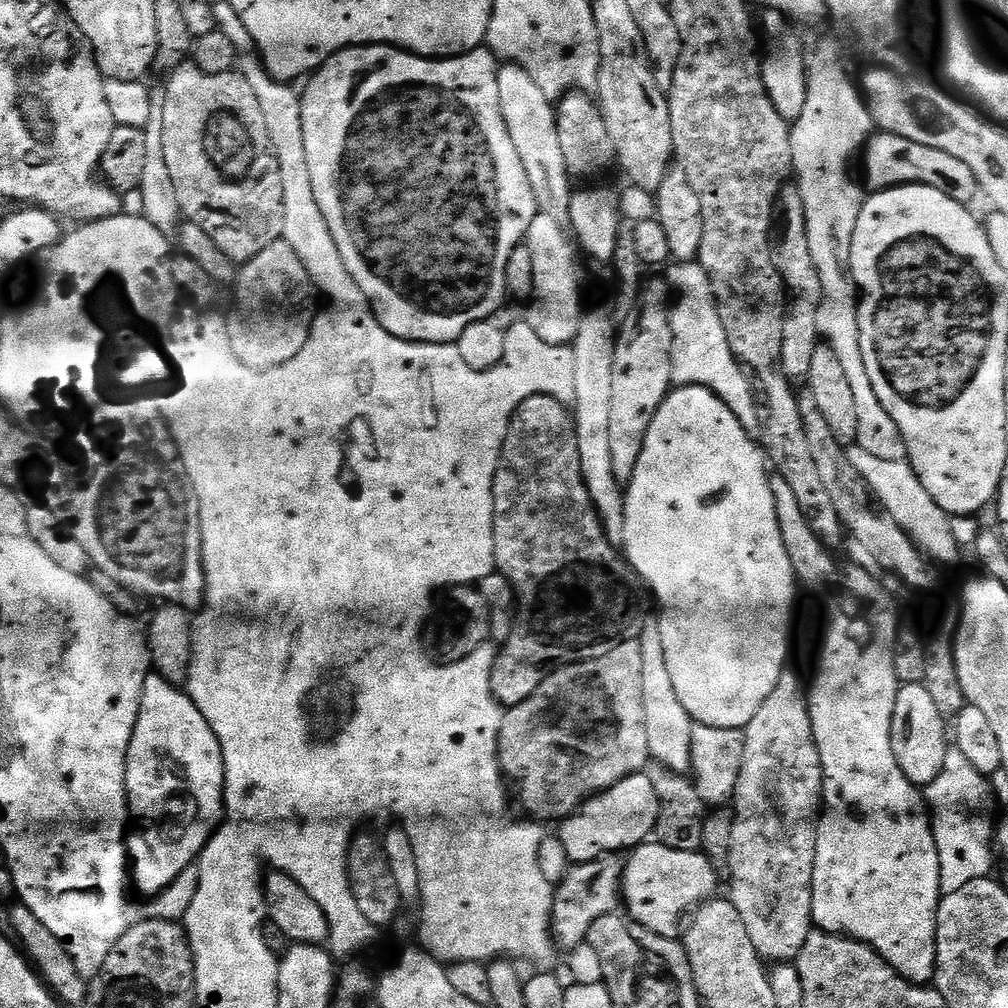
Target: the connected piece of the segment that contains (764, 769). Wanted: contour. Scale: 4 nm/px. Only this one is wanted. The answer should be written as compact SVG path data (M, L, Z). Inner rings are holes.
M792 670L785 671L783 678L774 686L770 698L762 702L762 707L758 709L758 714L750 718L750 722L742 729L744 734L744 753L742 754L742 770L738 774L738 786L734 797L736 812L732 816L732 833L730 834L730 850L726 867L732 875L732 893L730 899L732 905L742 914L742 922L746 922L746 934L750 934L750 942L754 942L754 950L759 954L764 962L792 962L797 954L802 950L806 938L812 931L812 879L814 878L814 858L816 857L816 830L822 811L822 801L824 798L824 771L822 762L818 754L818 746L812 737L812 723L808 718L808 708L806 694L802 685L802 680L792 673Z

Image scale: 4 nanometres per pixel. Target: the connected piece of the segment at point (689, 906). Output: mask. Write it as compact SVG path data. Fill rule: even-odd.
M645 842L640 844L629 856L632 857L627 857L622 881L623 907L628 907L629 913L627 912L627 915L633 925L650 930L654 934L662 934L662 938L679 937L682 932L680 919L684 915L687 917L689 913L699 908L704 901L713 899L717 895L717 865L709 860L703 851L687 852L686 850L674 850L670 846L662 846L658 842Z

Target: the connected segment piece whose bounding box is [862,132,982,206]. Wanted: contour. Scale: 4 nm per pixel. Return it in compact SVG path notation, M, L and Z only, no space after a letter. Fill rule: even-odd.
M889 132L873 135L862 153L862 164L863 160L864 168L868 171L867 187L872 190L921 184L942 190L942 194L965 206L975 205L975 200L979 201L982 196L978 178L974 178L972 171L959 158L953 158L942 150L930 150L930 146L918 146L918 142L906 142L906 138L898 138Z

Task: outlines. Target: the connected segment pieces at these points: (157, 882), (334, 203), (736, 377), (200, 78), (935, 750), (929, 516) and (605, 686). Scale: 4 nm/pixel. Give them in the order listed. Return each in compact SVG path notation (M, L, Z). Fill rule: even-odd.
M149 674L144 679L142 686L142 698L138 710L138 722L134 726L134 734L130 738L130 746L126 754L126 794L128 795L128 818L129 825L126 829L126 843L128 845L128 858L130 861L130 880L144 898L155 898L161 892L166 891L183 872L189 871L199 861L201 850L208 845L212 833L216 831L221 823L224 810L224 759L222 758L222 746L218 746L218 738L214 730L202 718L198 706L188 697L187 691L181 690L177 685L171 684L169 680Z
M363 44L334 54L321 68L311 73L307 81L309 84L302 88L302 142L306 142L306 163L310 166L310 182L314 185L318 210L322 210L322 218L326 218L326 226L330 226L334 246L338 246L338 254L342 254L342 262L350 278L354 278L358 290L362 290L368 300L373 316L389 334L400 340L451 345L466 326L493 319L508 296L506 262L510 262L510 254L525 243L530 222L534 222L538 215L534 190L530 190L526 170L522 170L522 158L518 158L518 150L514 150L514 142L510 142L510 134L502 118L497 71L496 57L484 46L461 56L429 58L413 56L400 48L391 48L389 44Z
M692 266L685 268L688 268L685 272L676 272L670 279L671 287L681 292L677 300L675 297L670 312L673 381L684 386L697 384L700 388L709 388L732 411L734 418L749 434L755 433L758 429L758 410L754 406L752 387L726 342L726 330L722 330L722 322L716 313L716 304L712 301L712 291L704 269L699 266L694 269Z
M185 62L167 77L164 84L166 104L163 107L163 153L167 169L174 182L183 219L189 224L202 226L206 234L226 254L243 266L250 258L262 254L266 246L284 235L284 207L282 206L282 178L278 174L278 162L270 149L266 134L266 122L254 90L239 71L210 74ZM236 148L260 148L257 152L240 152Z
M921 683L900 684L894 698L894 712L890 722L890 746L894 750L894 758L906 774L910 783L927 786L938 778L942 771L942 762L946 762L946 754L950 747L950 732L944 729L946 719L934 706L930 693Z
M859 446L847 449L848 461L854 470L868 483L868 489L879 500L880 505L898 522L898 526L914 541L917 548L937 565L952 564L960 556L960 544L956 541L956 532L952 529L953 517L926 494L926 486L914 474L912 465L907 462L885 462L874 458L874 454L866 454Z
M627 640L622 642L622 646L610 650L610 654L602 654L602 658L594 658L590 662L578 662L577 664L560 668L554 674L546 677L542 682L542 686L538 686L538 690L534 690L534 694L530 694L530 698L526 698L521 704L511 705L505 711L502 730L498 734L496 756L500 760L500 771L503 772L505 781L510 785L515 799L517 796L520 799L521 806L532 815L529 817L535 818L540 822L545 822L544 820L563 822L574 812L582 809L584 804L593 796L604 793L616 783L630 778L631 775L643 773L649 767L650 757L648 754L648 743L646 742L646 714L642 710L641 658L640 640Z

